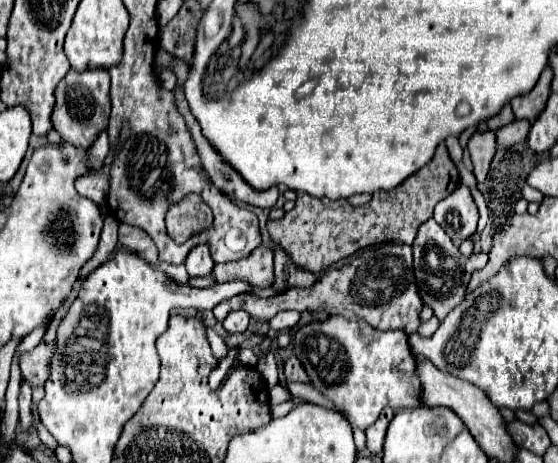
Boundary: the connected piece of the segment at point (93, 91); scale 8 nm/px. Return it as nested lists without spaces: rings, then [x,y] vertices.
[[[70,69],[66,77],[58,83],[56,89],[56,105],[52,111],[52,125],[74,147],[88,149],[96,137],[108,127],[110,117],[110,77],[106,69],[88,69],[88,71],[74,71]]]

